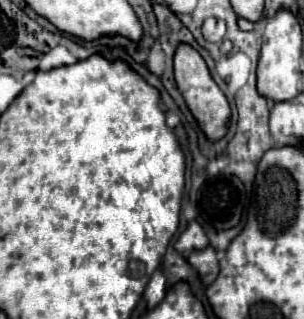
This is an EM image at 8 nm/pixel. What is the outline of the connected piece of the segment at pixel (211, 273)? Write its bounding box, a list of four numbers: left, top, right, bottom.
[187,247,219,285]

